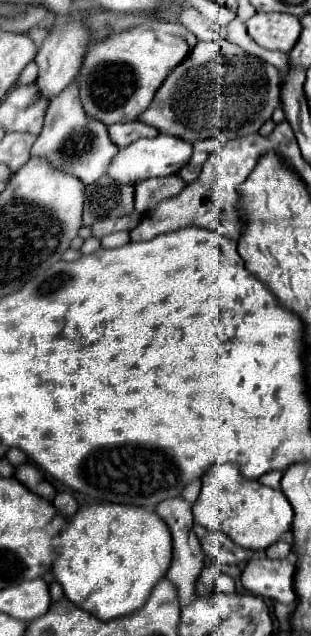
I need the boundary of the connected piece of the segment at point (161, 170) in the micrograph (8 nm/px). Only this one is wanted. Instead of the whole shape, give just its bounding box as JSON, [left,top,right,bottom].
[106,135,192,185]

